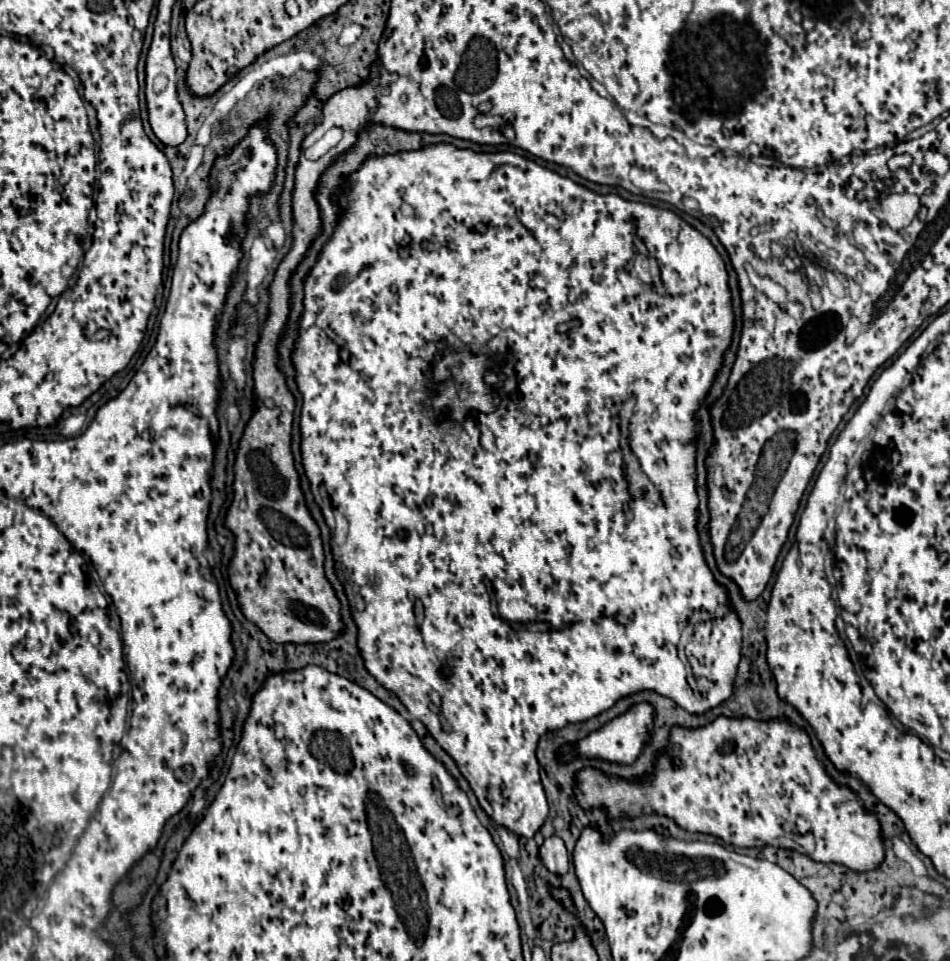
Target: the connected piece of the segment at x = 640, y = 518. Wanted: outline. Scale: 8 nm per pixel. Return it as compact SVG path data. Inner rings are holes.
M437 144L417 152L369 158L351 180L349 192L341 198L341 206L347 208L347 212L341 216L333 238L323 246L321 258L305 282L305 312L293 354L297 386L303 394L303 466L313 492L319 484L325 484L331 504L349 520L347 540L341 550L335 552L365 600L365 608L355 612L355 622L359 628L359 650L367 662L367 670L379 684L395 692L407 710L427 726L437 744L449 752L469 780L481 808L497 824L531 838L549 812L539 780L539 762L535 758L541 734L567 724L585 722L611 708L619 698L639 690L655 690L691 714L705 714L731 696L741 658L741 622L729 608L727 592L713 580L699 546L693 468L693 438L697 434L695 412L721 368L723 352L733 332L727 270L713 244L675 212L641 202L627 202L615 194L595 194L513 152L479 154L473 150L459 150L451 144ZM401 204L413 206L415 216L401 214ZM639 240L657 262L661 282L649 280L649 260L639 256ZM335 338L343 340L347 346L349 362L339 358L339 344ZM507 359L508 372L513 374L504 374L503 391L510 393L511 398L492 397L493 387L485 384L483 373L493 362L499 366ZM446 380L454 385L446 385ZM631 398L635 400L635 408L629 416L629 450L653 482L659 502L639 502L631 498L621 470L623 402ZM611 406L615 406L613 418L619 420L619 436L617 432L603 430L603 422L611 422L611 416L603 414L601 418L599 412L611 414ZM445 409L450 410L446 417ZM591 410L595 410L599 432L589 432ZM629 508L633 510L631 520L623 514ZM417 604L423 606L421 622L417 622L415 616ZM693 612L707 612L713 614L713 618L697 622L691 638L681 648L681 634ZM617 616L623 616L625 624L621 624Z

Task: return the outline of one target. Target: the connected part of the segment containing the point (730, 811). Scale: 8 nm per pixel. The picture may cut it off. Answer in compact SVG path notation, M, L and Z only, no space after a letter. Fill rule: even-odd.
M719 716L709 726L699 730L673 728L671 730L671 766L667 754L657 758L657 774L641 784L631 784L621 778L607 778L597 770L585 768L577 776L577 800L583 808L607 806L611 816L627 812L637 816L641 812L659 812L673 818L689 832L703 832L723 838L733 846L781 846L809 852L817 862L837 862L851 870L873 870L883 862L883 840L877 818L867 812L861 800L849 790L837 786L819 764L809 736L791 726L787 720L755 722L749 718L729 720ZM811 834L815 848L807 850L803 838Z

